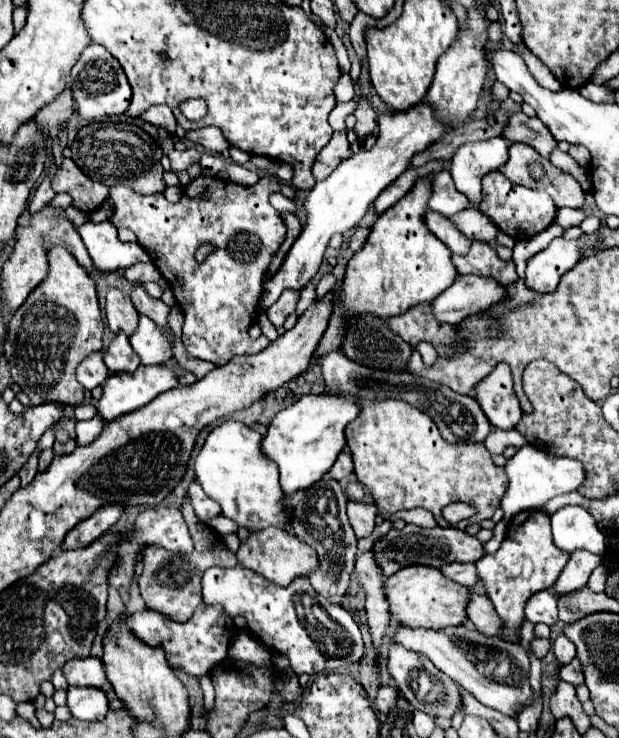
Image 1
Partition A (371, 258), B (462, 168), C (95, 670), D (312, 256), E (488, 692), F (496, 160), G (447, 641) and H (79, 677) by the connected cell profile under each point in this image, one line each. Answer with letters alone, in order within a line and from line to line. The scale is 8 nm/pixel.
A
B F
C H
D
E G

